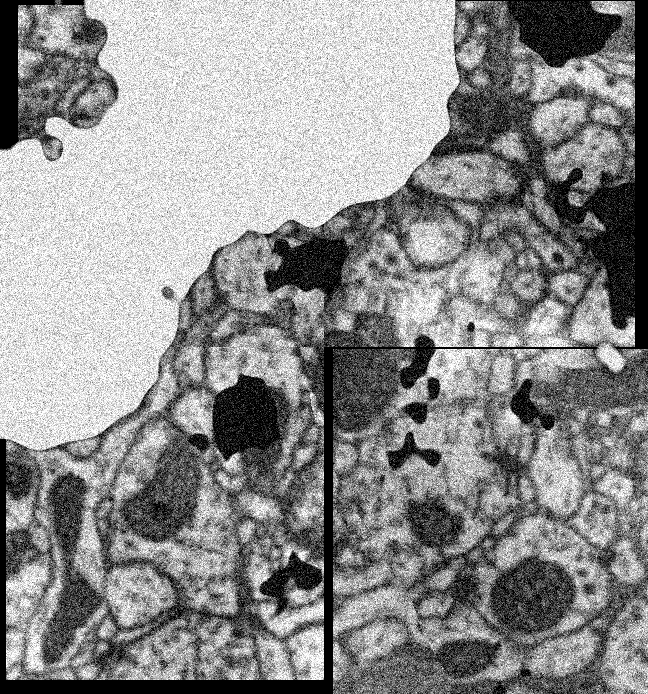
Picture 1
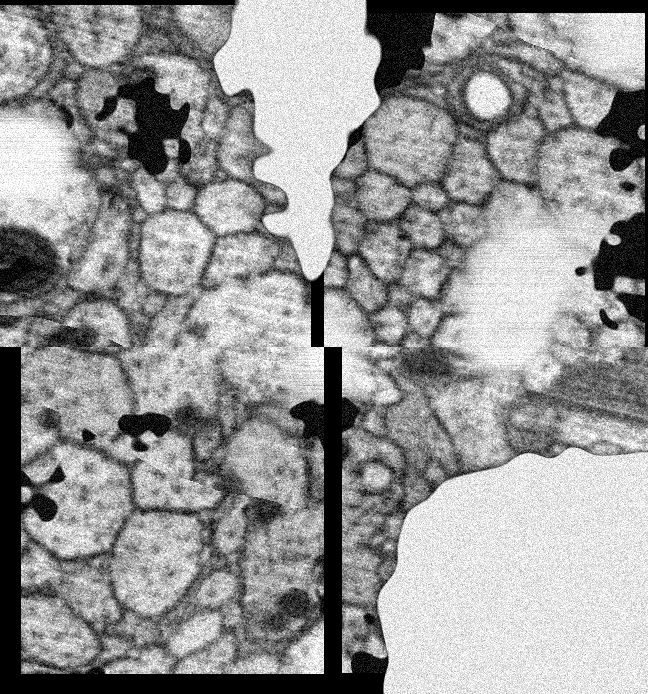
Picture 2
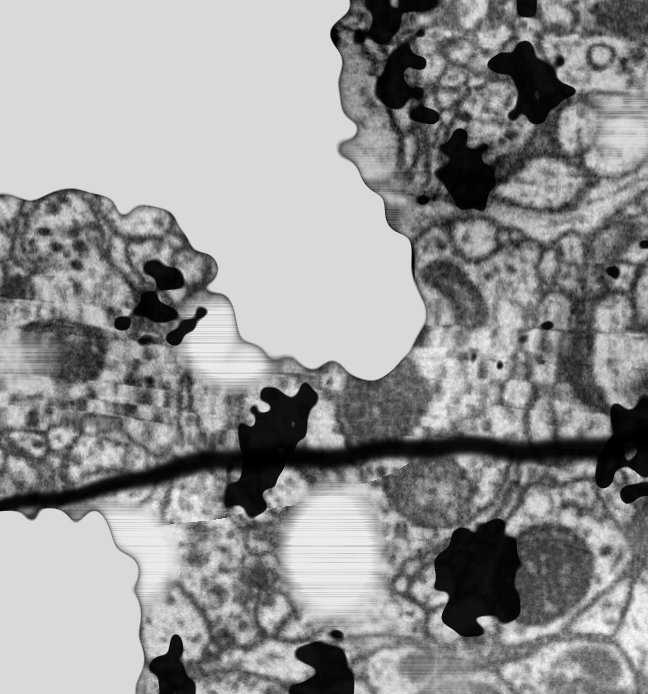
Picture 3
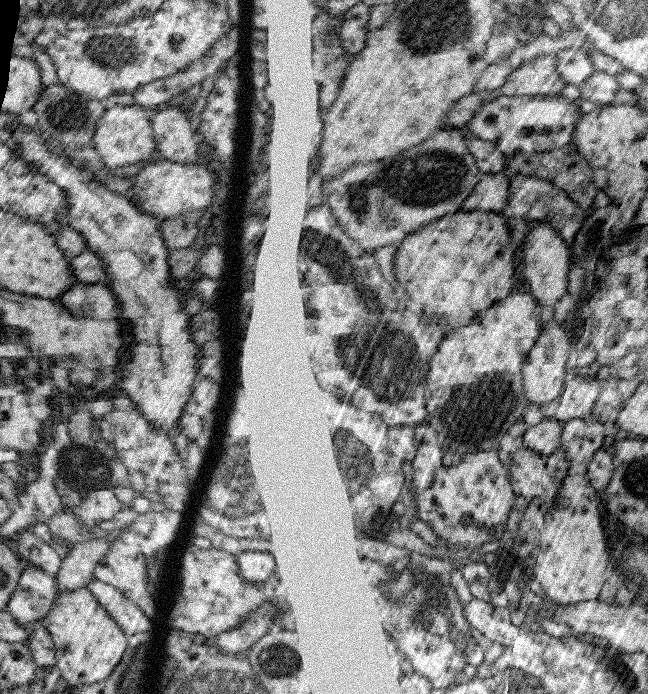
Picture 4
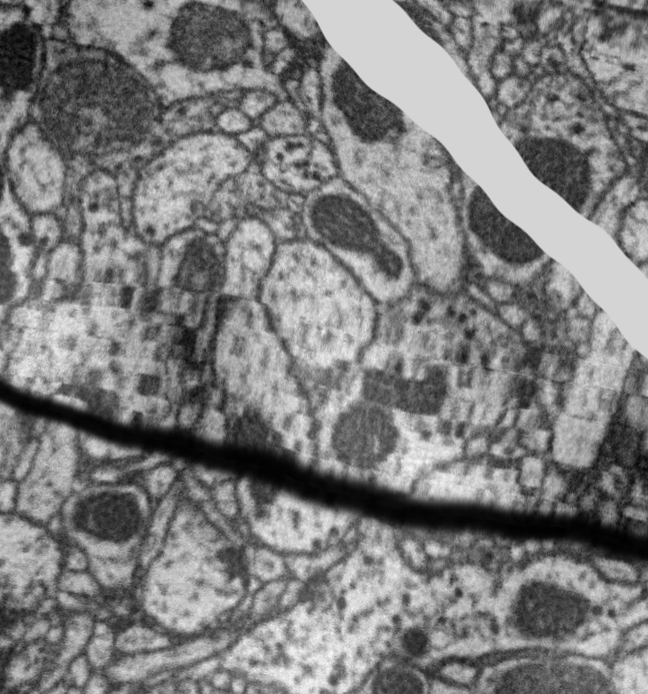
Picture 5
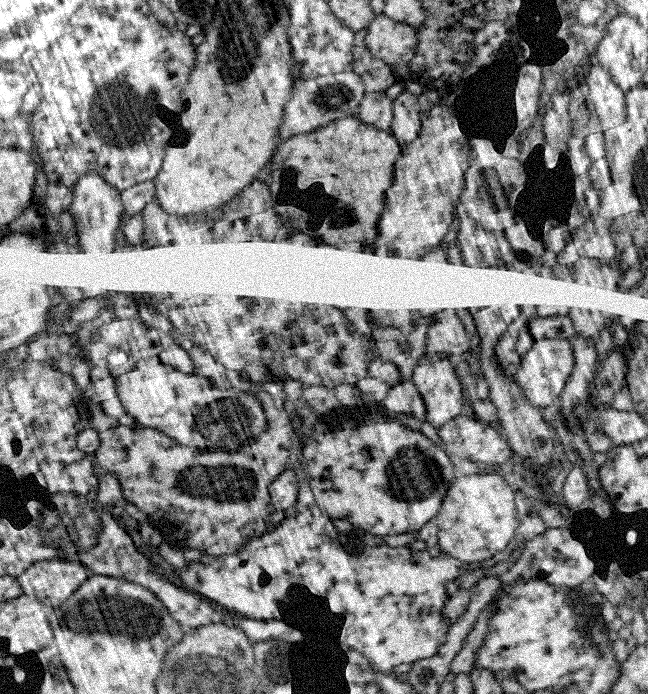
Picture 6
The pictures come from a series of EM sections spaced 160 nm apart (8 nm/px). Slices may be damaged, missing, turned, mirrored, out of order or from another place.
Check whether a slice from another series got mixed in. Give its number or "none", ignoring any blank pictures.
2

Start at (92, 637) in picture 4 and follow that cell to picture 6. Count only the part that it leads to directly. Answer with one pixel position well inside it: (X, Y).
(24, 625)

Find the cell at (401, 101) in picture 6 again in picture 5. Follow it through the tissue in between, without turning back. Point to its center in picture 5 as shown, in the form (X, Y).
(248, 252)

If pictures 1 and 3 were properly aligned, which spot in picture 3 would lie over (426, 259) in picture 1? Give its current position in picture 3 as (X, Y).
(465, 261)

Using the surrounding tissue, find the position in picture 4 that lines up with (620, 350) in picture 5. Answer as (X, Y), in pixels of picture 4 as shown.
(121, 278)

